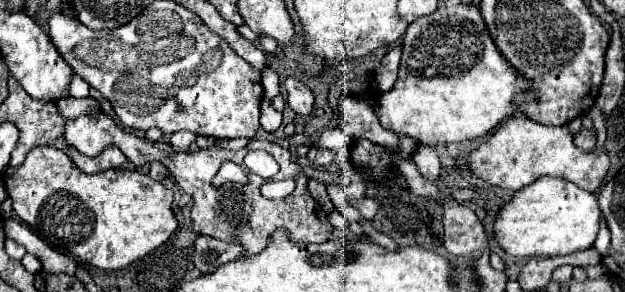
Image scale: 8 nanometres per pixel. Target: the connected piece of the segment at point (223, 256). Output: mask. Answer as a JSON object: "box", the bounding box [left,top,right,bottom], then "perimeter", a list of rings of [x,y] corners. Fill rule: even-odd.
{"box":[192,236,242,274],"perimeter":[[[198,236],[194,242],[194,252],[192,252],[192,262],[202,274],[210,274],[222,264],[230,260],[238,260],[242,256],[242,248],[238,244],[228,244],[220,242],[210,236]]]}

